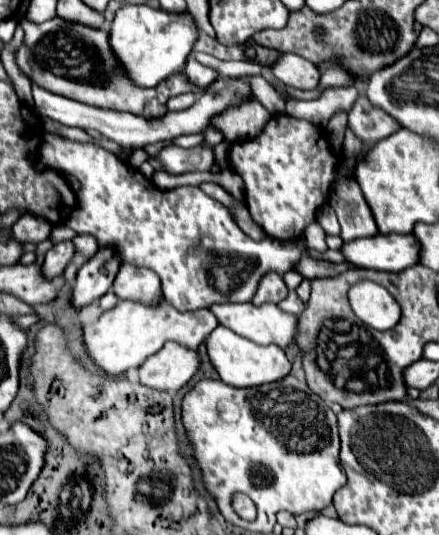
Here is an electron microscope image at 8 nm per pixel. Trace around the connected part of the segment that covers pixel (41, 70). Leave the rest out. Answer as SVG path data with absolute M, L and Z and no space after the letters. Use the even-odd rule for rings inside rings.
M52 18L42 24L34 24L30 20L22 20L24 28L24 44L16 50L16 64L28 76L32 84L46 88L48 92L92 104L98 108L114 108L140 116L164 116L166 100L170 96L178 96L182 92L200 92L194 84L190 84L184 72L178 72L166 78L156 88L136 88L124 76L120 64L114 60L114 54L108 44L108 32L86 28L82 24L72 24L62 18Z

